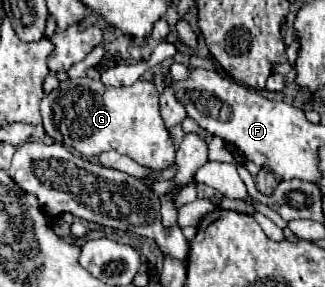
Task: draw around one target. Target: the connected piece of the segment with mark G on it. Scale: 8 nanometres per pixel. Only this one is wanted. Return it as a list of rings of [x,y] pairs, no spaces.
[[[97,77],[61,81],[41,101],[45,133],[91,159],[103,151],[129,155],[151,169],[167,169],[175,161],[175,145],[159,111],[159,91],[151,79],[135,81],[129,87],[107,87]]]

